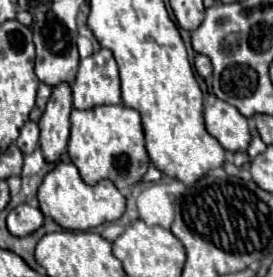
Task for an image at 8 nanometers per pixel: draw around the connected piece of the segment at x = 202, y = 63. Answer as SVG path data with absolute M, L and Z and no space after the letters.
M195 55L195 69L201 77L209 77L211 75L211 61L205 55Z

